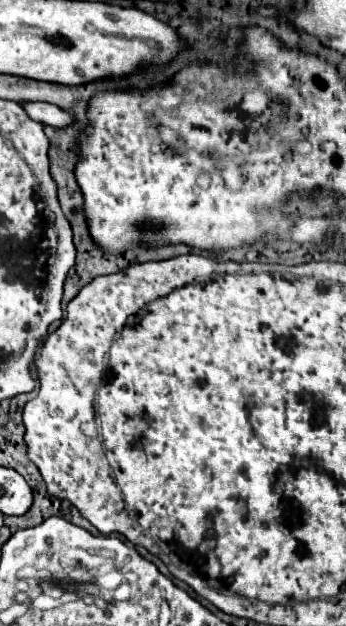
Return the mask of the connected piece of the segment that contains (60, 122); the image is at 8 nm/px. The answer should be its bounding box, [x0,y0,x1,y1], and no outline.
[22,103,76,129]

